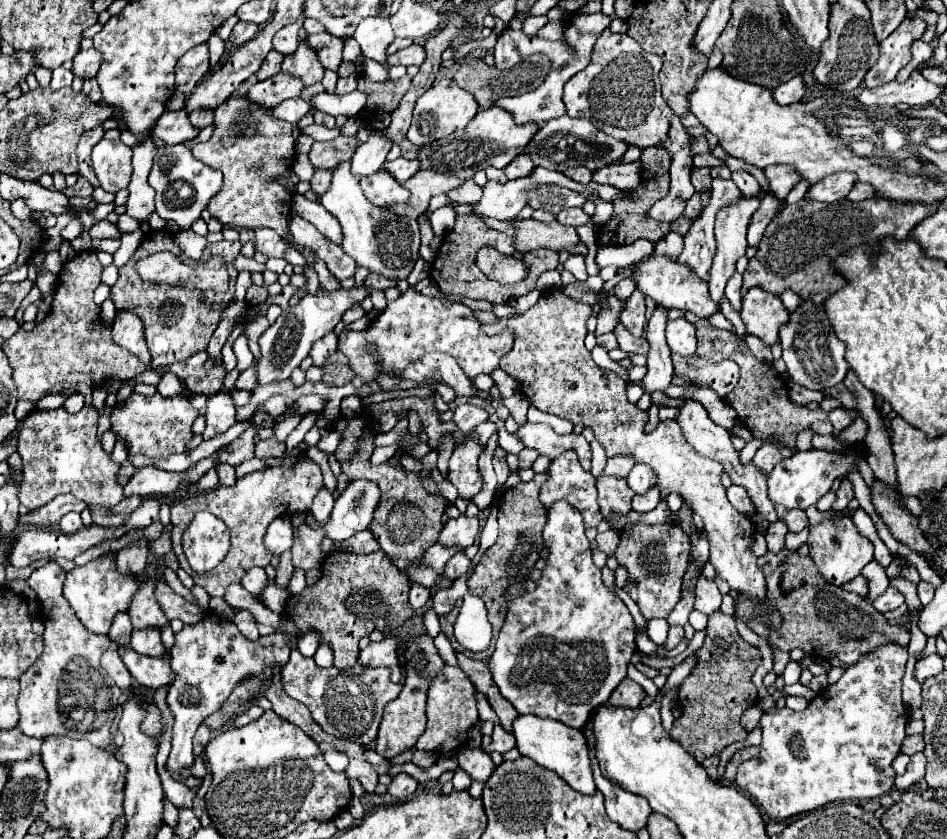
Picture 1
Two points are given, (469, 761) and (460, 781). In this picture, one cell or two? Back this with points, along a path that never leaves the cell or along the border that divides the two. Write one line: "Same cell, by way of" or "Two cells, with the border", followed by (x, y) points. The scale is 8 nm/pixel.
Two cells, with the border (459, 766), (473, 780)

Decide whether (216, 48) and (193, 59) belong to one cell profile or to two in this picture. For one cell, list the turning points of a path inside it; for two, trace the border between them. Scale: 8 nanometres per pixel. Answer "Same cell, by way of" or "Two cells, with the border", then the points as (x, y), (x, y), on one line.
Two cells, with the border (205, 78), (206, 73), (210, 71), (209, 48), (206, 43)

